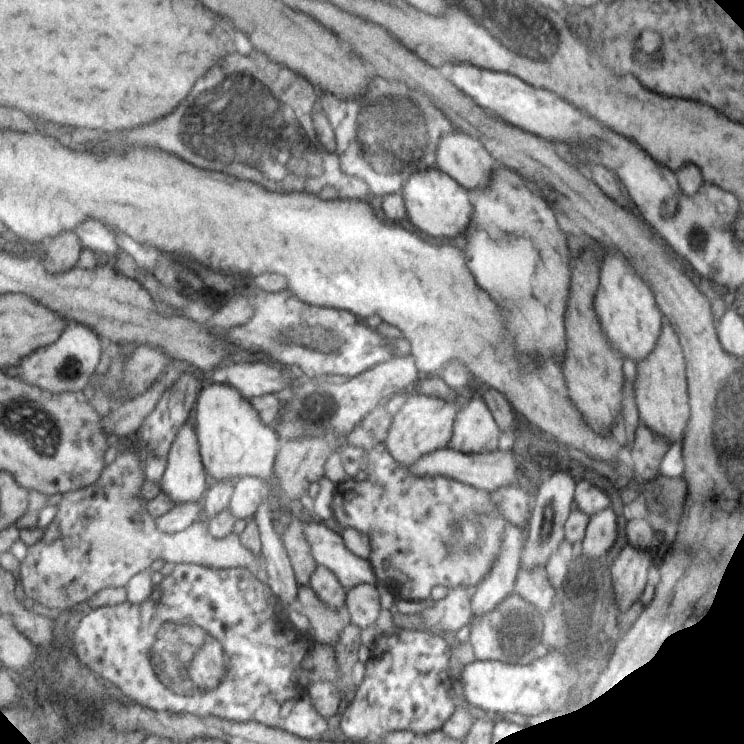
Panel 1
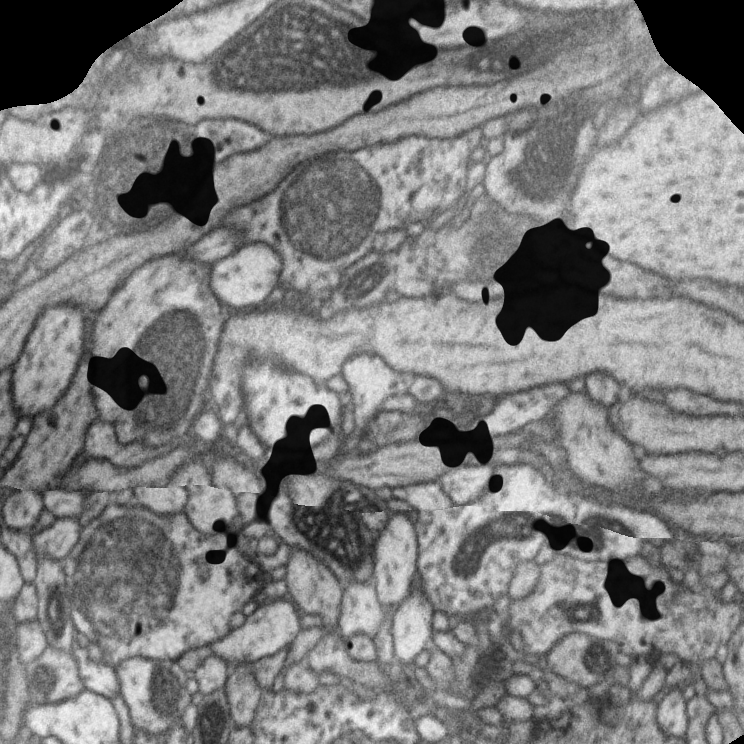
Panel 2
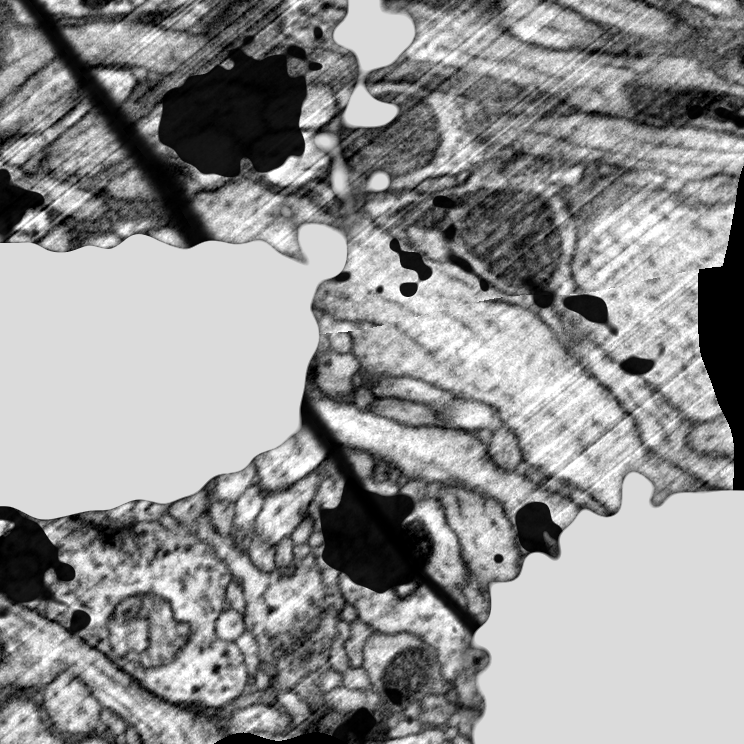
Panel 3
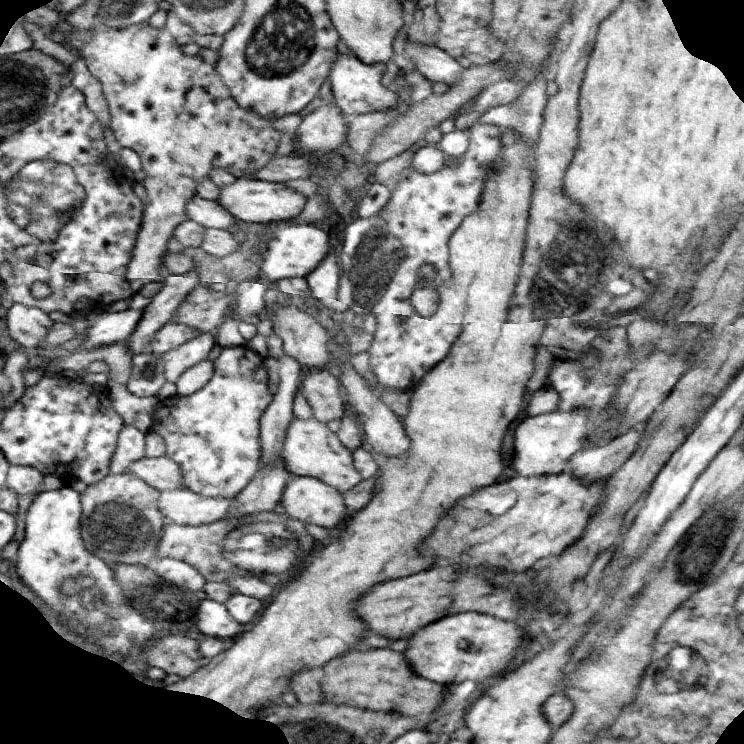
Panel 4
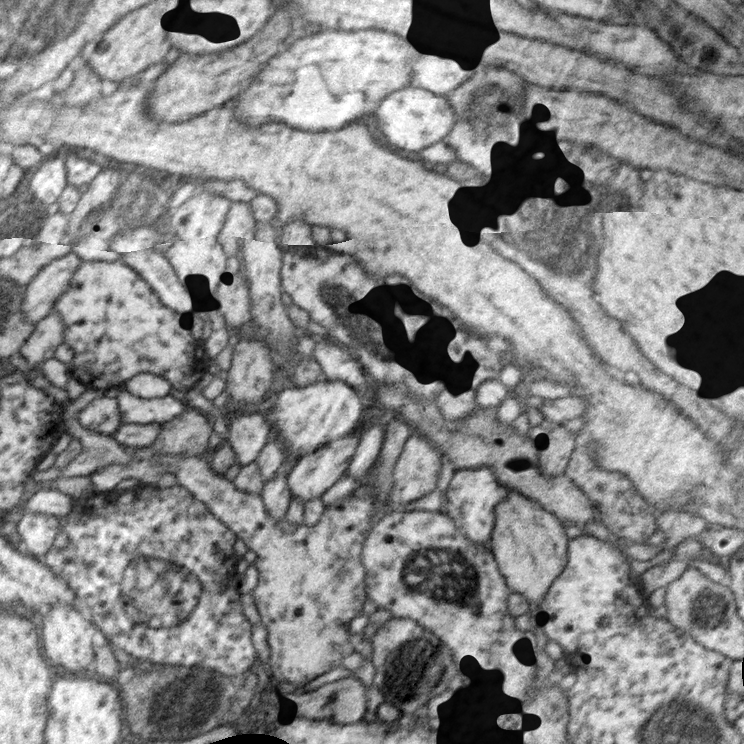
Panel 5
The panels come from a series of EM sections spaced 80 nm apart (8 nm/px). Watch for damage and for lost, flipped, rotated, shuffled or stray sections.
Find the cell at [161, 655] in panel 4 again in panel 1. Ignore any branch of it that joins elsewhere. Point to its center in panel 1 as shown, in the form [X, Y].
[630, 568]

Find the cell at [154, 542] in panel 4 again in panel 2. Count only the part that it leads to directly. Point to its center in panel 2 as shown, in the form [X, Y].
[53, 676]

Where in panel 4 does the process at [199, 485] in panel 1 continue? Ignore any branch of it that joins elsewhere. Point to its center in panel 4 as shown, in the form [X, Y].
[249, 201]

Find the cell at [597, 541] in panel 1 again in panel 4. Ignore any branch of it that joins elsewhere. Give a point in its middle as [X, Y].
[213, 621]

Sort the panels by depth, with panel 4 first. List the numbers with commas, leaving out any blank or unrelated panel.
4, 5, 1, 3, 2

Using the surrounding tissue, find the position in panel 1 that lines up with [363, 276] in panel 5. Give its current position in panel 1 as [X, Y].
[314, 304]

